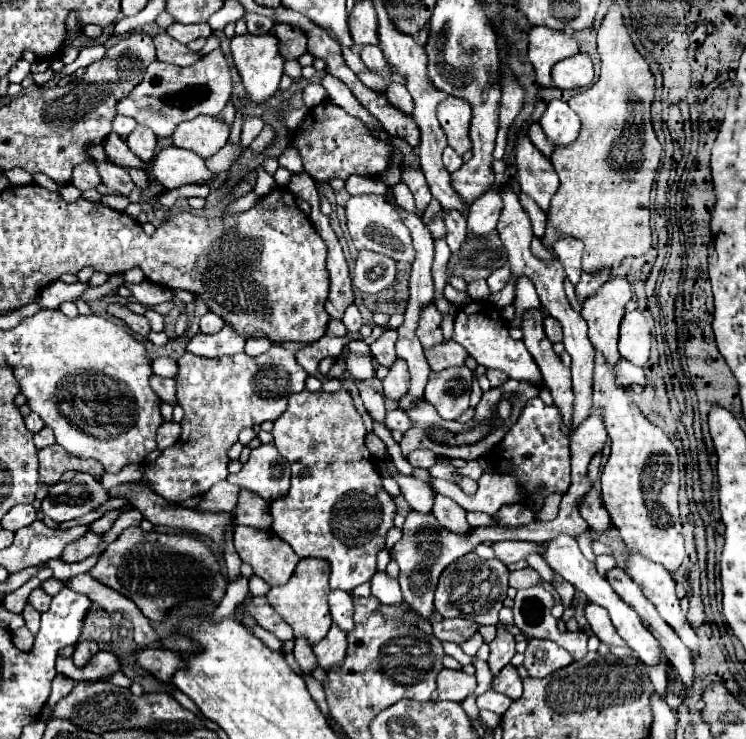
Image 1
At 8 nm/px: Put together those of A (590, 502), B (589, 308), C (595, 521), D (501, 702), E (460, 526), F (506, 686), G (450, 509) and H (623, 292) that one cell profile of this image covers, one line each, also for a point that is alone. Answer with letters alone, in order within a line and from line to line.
A C
B H
D
E G
F

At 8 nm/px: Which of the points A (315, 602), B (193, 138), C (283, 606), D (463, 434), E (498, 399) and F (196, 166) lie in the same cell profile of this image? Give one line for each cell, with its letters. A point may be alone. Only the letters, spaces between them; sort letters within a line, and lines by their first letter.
A C
B
D E
F

